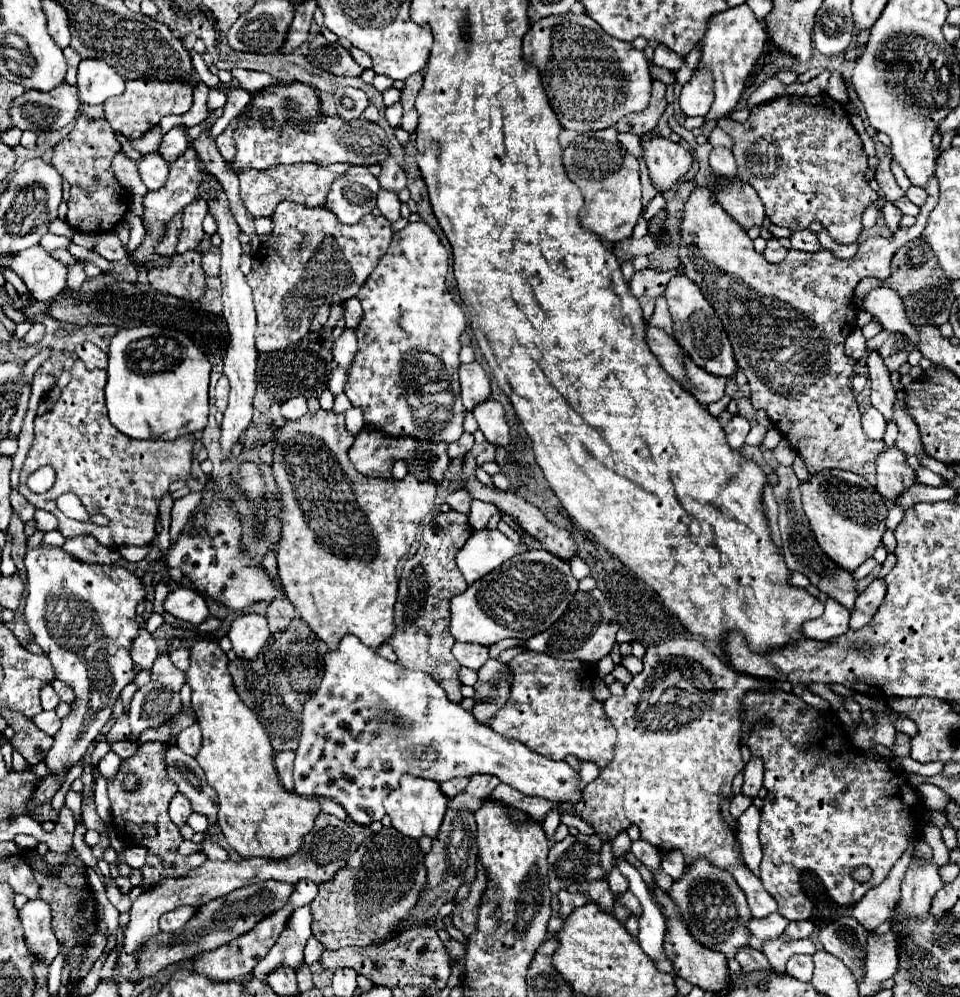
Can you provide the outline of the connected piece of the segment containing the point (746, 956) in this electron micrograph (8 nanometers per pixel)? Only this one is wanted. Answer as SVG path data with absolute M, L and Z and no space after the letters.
M741 948L735 956L735 960L741 964L743 972L753 972L753 970L769 970L769 960L753 948Z

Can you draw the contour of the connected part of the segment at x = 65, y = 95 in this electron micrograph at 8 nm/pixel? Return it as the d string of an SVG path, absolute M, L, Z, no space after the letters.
M65 82L47 94L27 90L23 96L15 98L11 120L19 130L53 132L77 118L81 104L83 102L77 98L77 88Z

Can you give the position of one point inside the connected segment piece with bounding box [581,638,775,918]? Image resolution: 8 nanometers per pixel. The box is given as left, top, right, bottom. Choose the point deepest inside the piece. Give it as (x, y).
(678, 749)

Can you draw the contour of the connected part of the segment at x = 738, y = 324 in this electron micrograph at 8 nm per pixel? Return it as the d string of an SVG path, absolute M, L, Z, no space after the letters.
M933 176L925 184L925 190L929 196L919 208L917 222L911 228L901 228L891 238L875 236L861 242L859 252L849 260L837 258L829 250L815 254L789 250L785 262L765 262L765 258L753 250L753 240L747 236L747 232L737 222L733 222L729 214L725 214L717 204L711 202L711 192L707 188L697 186L685 204L679 242L679 258L683 272L701 288L707 302L721 318L723 328L733 346L737 368L745 372L747 382L751 386L751 404L767 412L773 426L803 458L811 476L821 470L847 470L863 476L871 486L875 486L875 460L877 454L885 450L885 442L873 442L861 430L861 414L857 410L855 394L851 392L851 374L855 368L855 360L845 354L843 344L855 328L853 296L857 284L863 278L889 278L889 264L893 254L909 240L921 236L927 224L927 216L939 200L937 176Z

